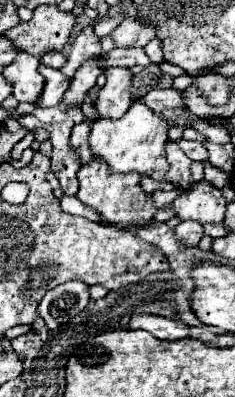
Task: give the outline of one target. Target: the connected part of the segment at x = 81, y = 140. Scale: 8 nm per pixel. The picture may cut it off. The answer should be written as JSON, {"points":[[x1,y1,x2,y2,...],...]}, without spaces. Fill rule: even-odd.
{"points":[[78,123,78,125,74,125,72,135,70,135,70,145,72,145,74,153,80,157,82,165,86,165,88,161,94,159,90,149,88,149,88,133,90,133,90,125,88,123]]}

